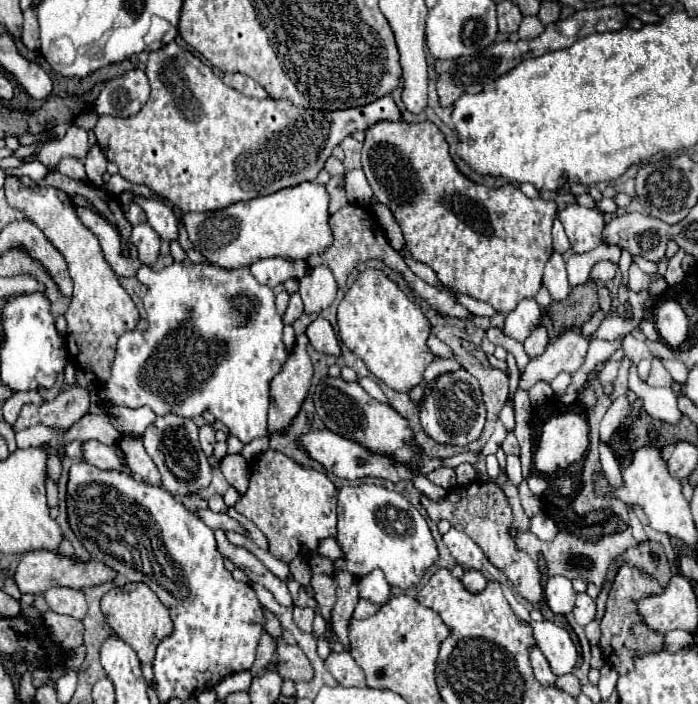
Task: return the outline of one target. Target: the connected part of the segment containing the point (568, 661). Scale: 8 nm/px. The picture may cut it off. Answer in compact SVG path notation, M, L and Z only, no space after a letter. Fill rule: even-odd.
M531 621L531 627L537 639L537 647L547 657L553 673L555 675L569 673L577 663L577 649L571 641L571 635L551 621L541 623Z

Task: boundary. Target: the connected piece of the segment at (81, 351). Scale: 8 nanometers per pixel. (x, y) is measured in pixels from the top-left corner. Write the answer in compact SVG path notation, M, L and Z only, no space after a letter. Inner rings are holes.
M9 177L5 179L5 195L7 203L13 209L19 209L33 225L37 225L43 235L55 245L55 249L65 257L73 281L71 303L65 311L67 351L71 361L81 369L93 371L95 381L99 383L99 387L103 387L103 383L111 375L117 339L123 333L133 331L139 323L135 303L119 285L115 271L105 261L99 239L79 221L73 203L63 191L55 187L23 187L17 177Z

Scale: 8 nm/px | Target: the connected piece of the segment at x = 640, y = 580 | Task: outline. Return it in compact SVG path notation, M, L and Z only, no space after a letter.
M623 565L613 581L613 587L609 591L609 599L607 599L607 607L605 607L605 615L601 619L601 653L603 659L613 665L619 675L627 675L633 671L633 659L637 655L647 655L647 653L657 653L663 649L663 635L653 633L651 629L647 629L639 617L633 617L635 613L635 605L637 599L641 599L643 595L657 595L661 593L661 585L647 573L643 573L641 569Z

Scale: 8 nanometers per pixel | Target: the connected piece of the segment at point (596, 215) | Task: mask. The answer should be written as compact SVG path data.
M571 203L563 211L559 211L559 221L565 225L565 233L575 253L591 251L601 243L605 221L599 211Z

